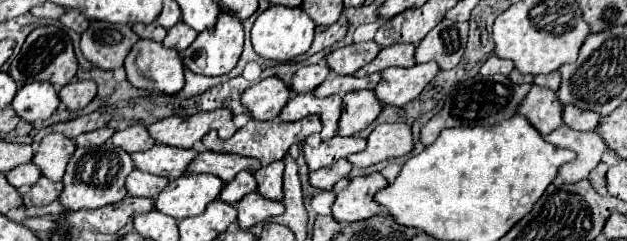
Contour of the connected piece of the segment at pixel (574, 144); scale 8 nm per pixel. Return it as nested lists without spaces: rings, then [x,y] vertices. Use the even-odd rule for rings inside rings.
[[[561,126],[545,136],[547,142],[557,144],[559,148],[569,148],[577,154],[577,158],[565,166],[561,166],[559,176],[563,182],[579,182],[589,176],[589,172],[597,166],[601,156],[607,150],[605,140],[597,132],[577,132],[569,126]]]

